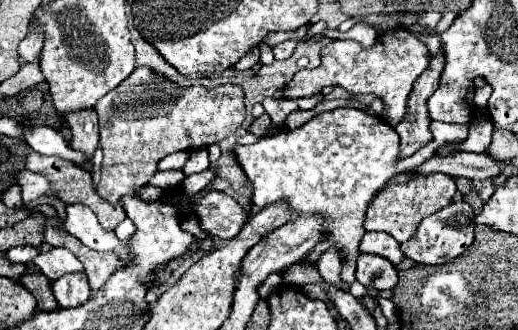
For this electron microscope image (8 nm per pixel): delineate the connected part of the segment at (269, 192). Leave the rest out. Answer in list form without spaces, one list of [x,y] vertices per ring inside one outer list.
[[[339,107],[335,111],[325,111],[321,115],[315,115],[309,123],[305,123],[299,129],[293,129],[293,131],[281,129],[281,131],[275,131],[273,135],[261,137],[253,145],[235,145],[235,159],[237,159],[239,167],[243,169],[243,173],[247,175],[247,179],[255,187],[255,191],[253,191],[255,205],[271,205],[285,197],[287,203],[291,205],[291,209],[299,215],[301,213],[321,213],[327,217],[327,223],[325,223],[327,241],[319,243],[311,253],[307,253],[305,259],[315,263],[321,257],[321,253],[325,253],[329,247],[335,245],[339,251],[347,253],[343,271],[341,271],[341,279],[343,279],[343,283],[351,285],[351,283],[355,283],[355,261],[359,257],[359,241],[365,235],[365,229],[363,229],[365,211],[367,211],[371,199],[375,197],[377,189],[381,189],[397,173],[415,169],[417,165],[421,165],[423,161],[433,157],[435,149],[437,149],[437,143],[431,141],[429,145],[419,149],[413,157],[397,161],[399,135],[395,133],[395,129],[389,123],[385,123],[381,117],[373,117],[373,115],[353,109],[353,107]]]

